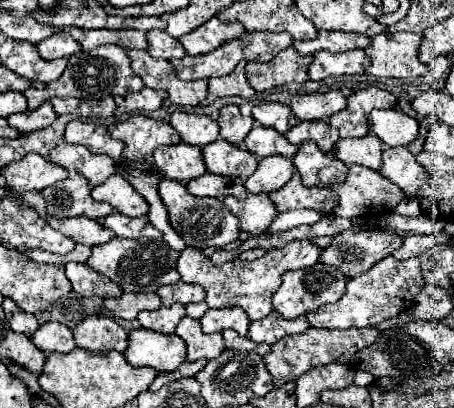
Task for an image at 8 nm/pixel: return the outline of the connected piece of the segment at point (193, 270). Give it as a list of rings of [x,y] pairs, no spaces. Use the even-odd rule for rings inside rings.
[[[293,240],[293,244],[281,248],[281,250],[271,250],[263,258],[253,260],[253,262],[241,262],[239,258],[233,262],[225,262],[221,266],[213,266],[207,256],[203,256],[195,248],[185,248],[181,252],[181,258],[177,262],[177,270],[181,274],[181,280],[187,284],[199,284],[203,286],[207,298],[207,306],[211,308],[225,308],[225,306],[239,306],[245,310],[245,314],[251,320],[261,320],[269,312],[273,312],[271,296],[281,284],[281,276],[287,270],[297,270],[297,268],[309,268],[319,260],[321,248],[311,244],[309,240]]]

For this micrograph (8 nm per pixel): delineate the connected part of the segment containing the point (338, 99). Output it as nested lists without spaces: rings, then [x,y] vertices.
[[[329,90],[325,94],[295,94],[291,98],[291,110],[297,120],[323,120],[347,106],[345,96],[339,90]]]

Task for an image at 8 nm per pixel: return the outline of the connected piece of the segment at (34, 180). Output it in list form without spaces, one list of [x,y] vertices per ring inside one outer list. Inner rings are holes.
[[[31,152],[29,156],[23,156],[21,160],[7,164],[3,168],[3,176],[7,180],[9,190],[15,190],[15,192],[37,190],[39,192],[59,180],[65,180],[67,170]]]

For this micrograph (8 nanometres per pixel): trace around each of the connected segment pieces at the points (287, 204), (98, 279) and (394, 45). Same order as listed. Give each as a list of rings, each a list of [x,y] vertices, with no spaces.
[[[297,172],[283,188],[271,192],[269,198],[273,200],[279,212],[297,210],[297,208],[313,208],[325,216],[331,216],[337,204],[337,196],[331,188],[317,188],[317,186],[307,188],[301,184],[301,176]]]
[[[69,262],[65,268],[67,268],[67,278],[79,296],[99,296],[99,298],[121,296],[121,288],[115,282],[111,282],[107,276],[101,276],[87,264]]]
[[[383,32],[371,40],[365,54],[371,58],[367,74],[387,78],[419,78],[427,74],[429,66],[419,62],[419,44],[423,34],[413,32]]]

